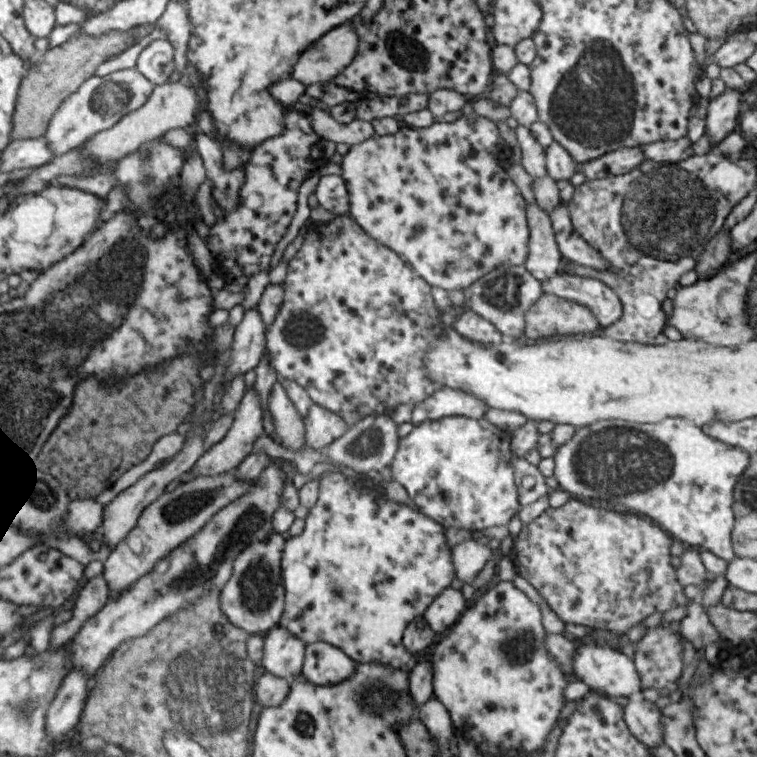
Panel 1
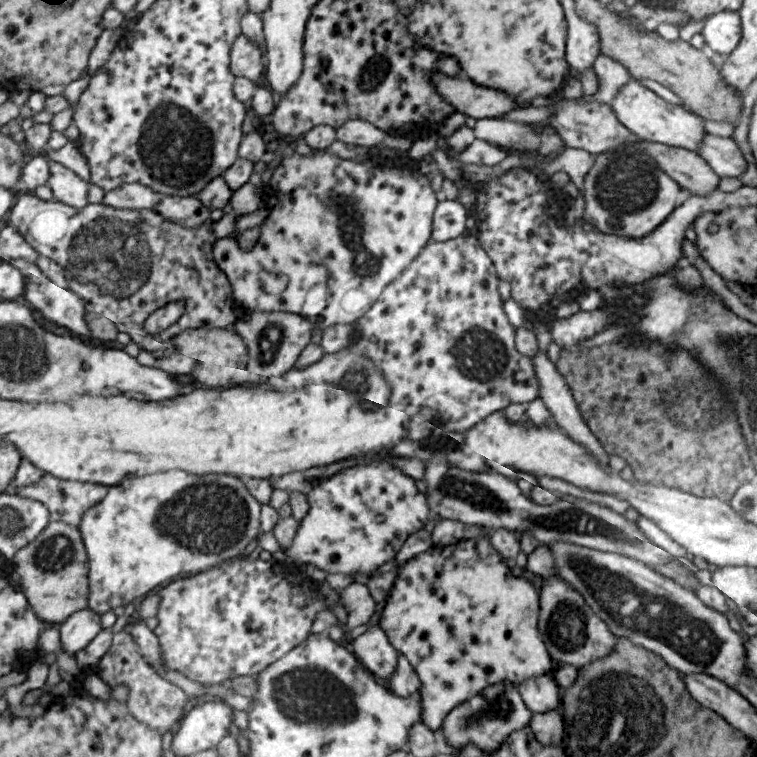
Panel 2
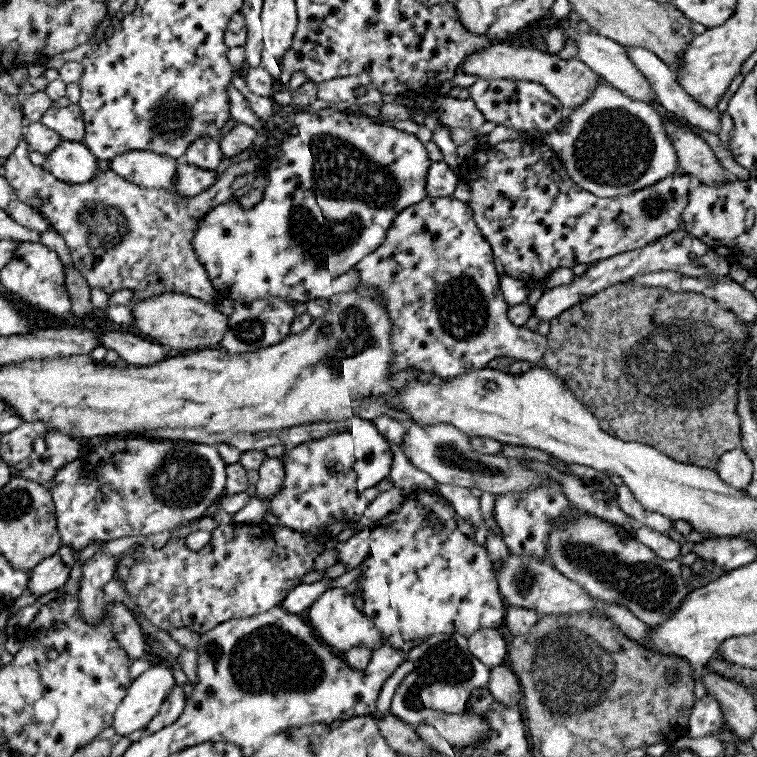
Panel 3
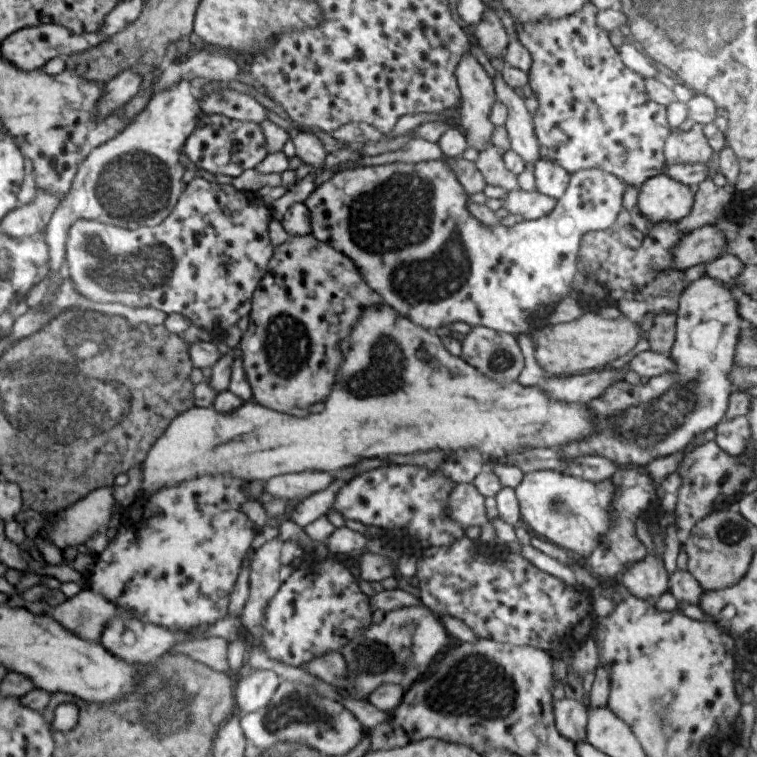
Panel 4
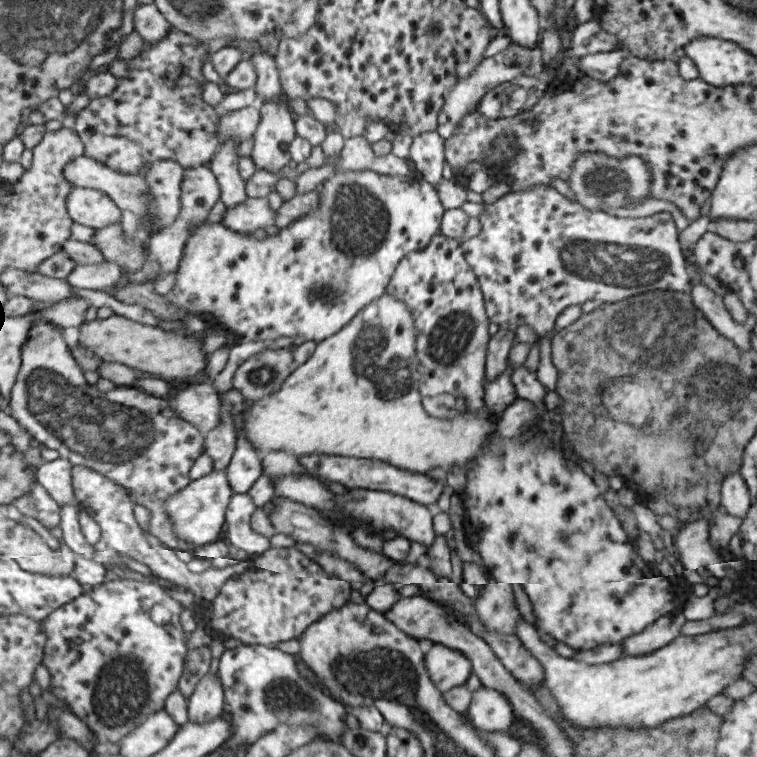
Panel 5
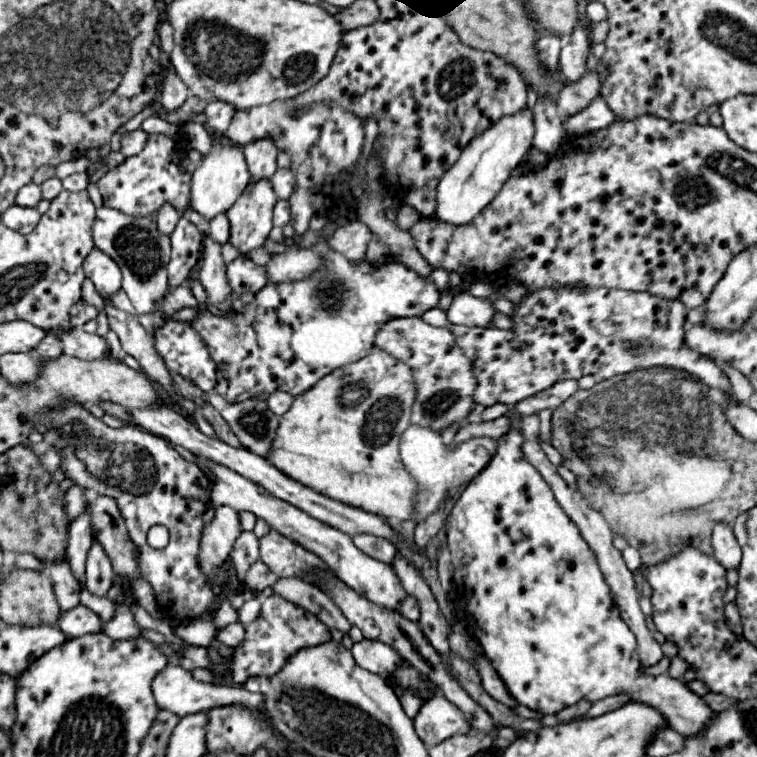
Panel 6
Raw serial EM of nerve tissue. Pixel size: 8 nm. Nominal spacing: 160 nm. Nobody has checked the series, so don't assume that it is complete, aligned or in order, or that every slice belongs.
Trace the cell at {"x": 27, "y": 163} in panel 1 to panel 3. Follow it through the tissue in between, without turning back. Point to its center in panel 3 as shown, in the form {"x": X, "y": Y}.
{"x": 669, "y": 94}

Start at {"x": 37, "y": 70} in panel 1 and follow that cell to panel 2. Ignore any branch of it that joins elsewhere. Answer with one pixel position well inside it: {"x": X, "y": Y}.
{"x": 687, "y": 72}

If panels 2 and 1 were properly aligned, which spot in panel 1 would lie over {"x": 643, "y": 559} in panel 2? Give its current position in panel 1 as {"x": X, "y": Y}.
{"x": 173, "y": 529}

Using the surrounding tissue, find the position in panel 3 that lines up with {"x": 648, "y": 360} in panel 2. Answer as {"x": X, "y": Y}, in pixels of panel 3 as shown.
{"x": 633, "y": 324}

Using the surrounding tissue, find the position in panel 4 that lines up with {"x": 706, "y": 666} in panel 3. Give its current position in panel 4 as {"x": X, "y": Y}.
{"x": 32, "y": 703}

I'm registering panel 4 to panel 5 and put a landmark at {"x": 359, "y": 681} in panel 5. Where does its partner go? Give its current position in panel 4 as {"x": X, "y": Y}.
{"x": 403, "y": 670}

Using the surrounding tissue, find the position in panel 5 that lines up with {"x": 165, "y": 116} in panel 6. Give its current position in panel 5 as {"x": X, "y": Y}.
{"x": 156, "y": 62}

